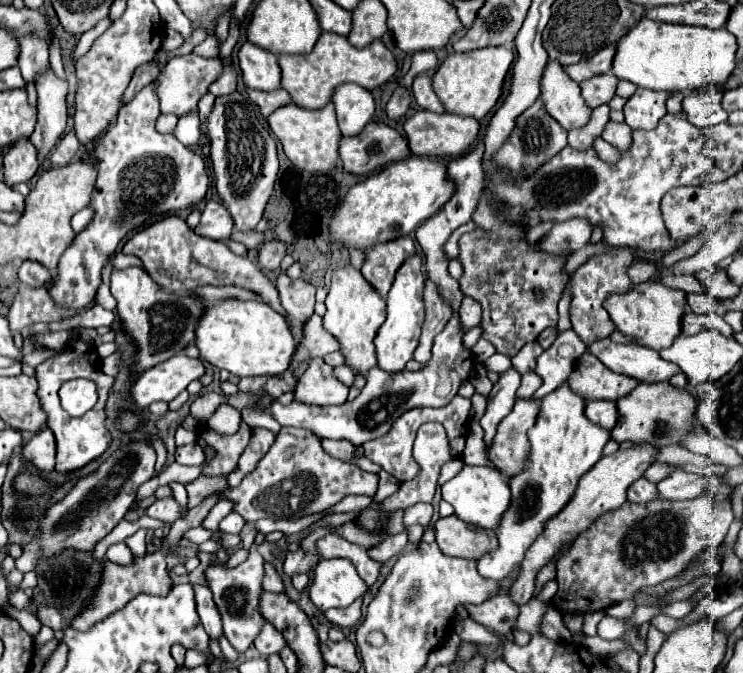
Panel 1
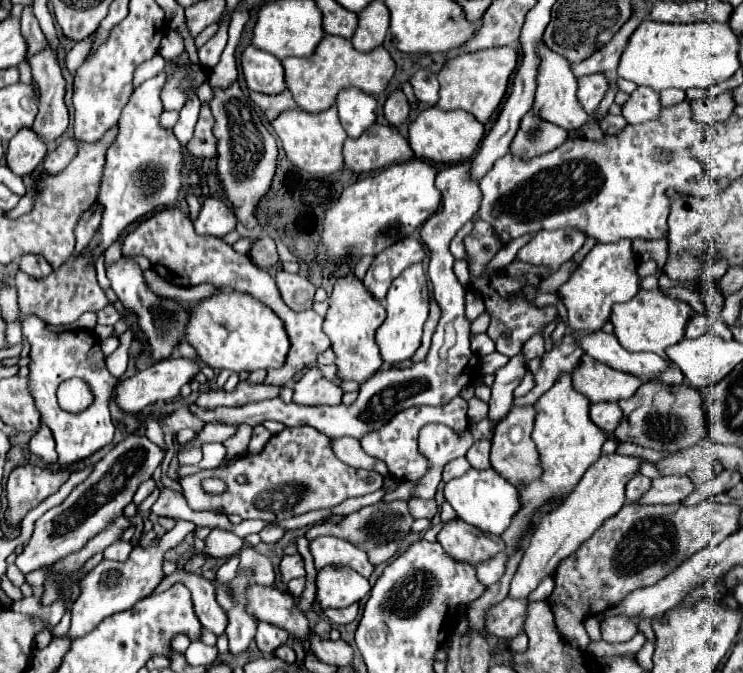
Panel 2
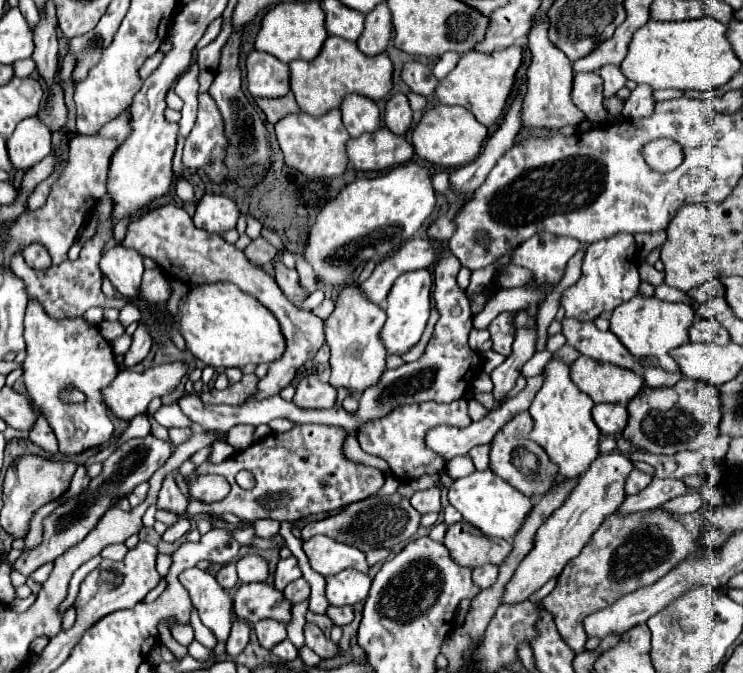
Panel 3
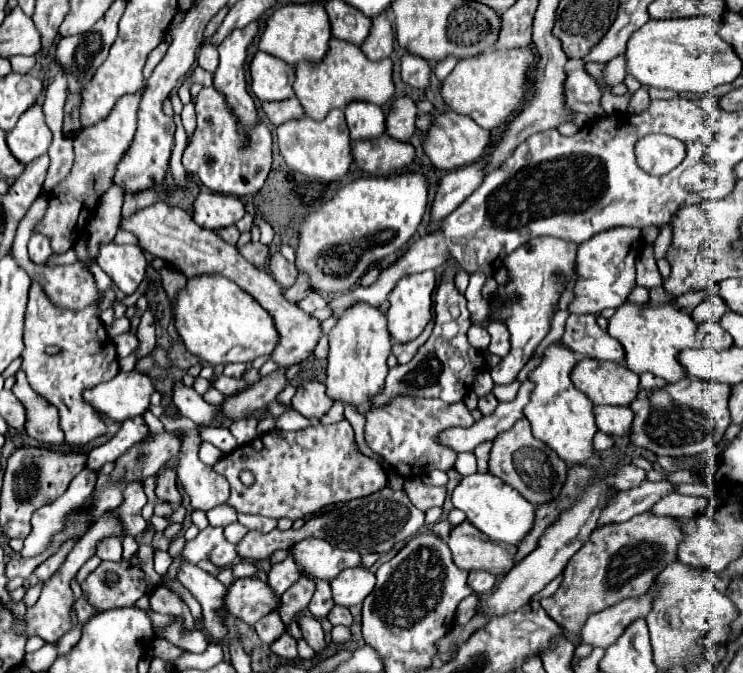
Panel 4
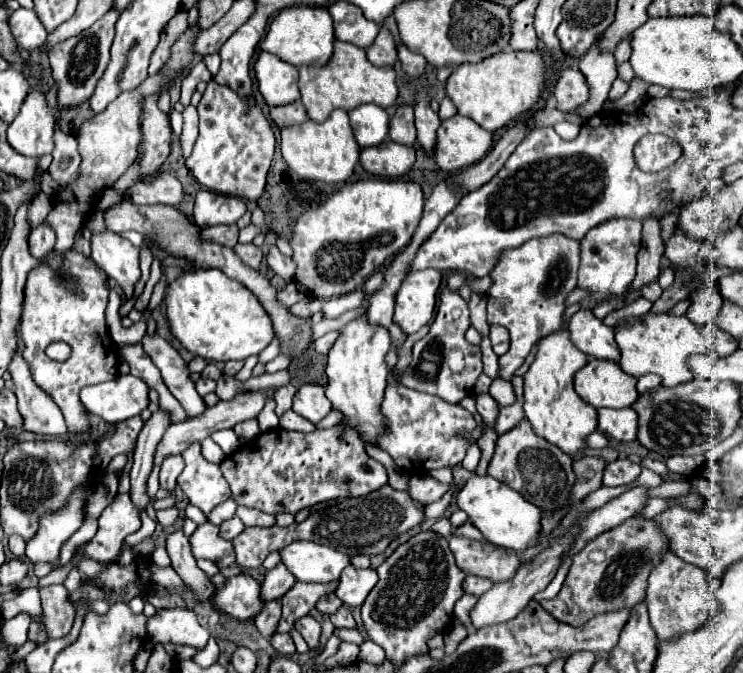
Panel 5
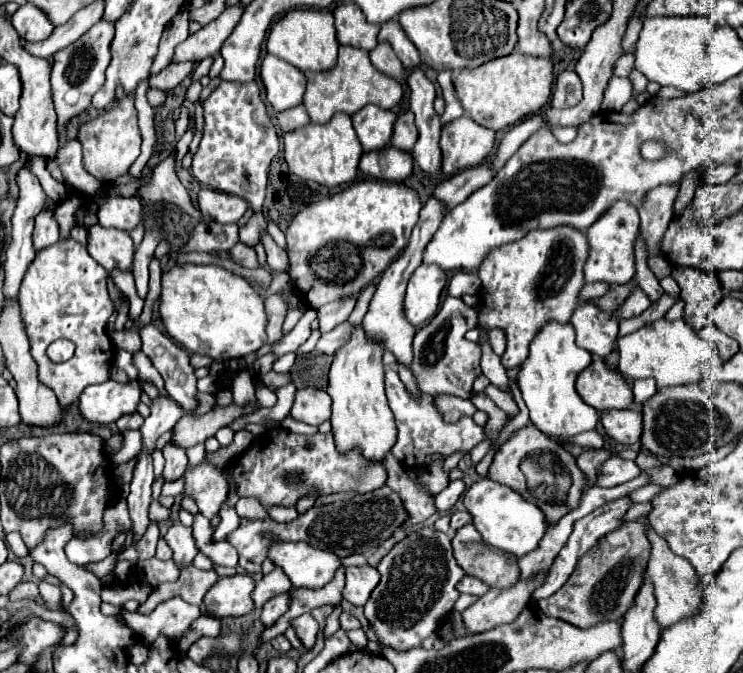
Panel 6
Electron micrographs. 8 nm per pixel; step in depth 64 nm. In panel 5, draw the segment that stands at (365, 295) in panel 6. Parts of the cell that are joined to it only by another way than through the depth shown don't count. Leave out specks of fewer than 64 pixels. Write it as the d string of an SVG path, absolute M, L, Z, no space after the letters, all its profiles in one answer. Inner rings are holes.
M376 271L370 276L363 285L363 290L368 294L373 294L383 282L383 275L380 271ZM364 303L358 309L354 309L349 312L349 314L342 314L338 318L335 319L323 319L317 324L313 326L313 335L311 338L311 344L313 344L319 337L323 336L324 334L339 330L348 324L350 321L360 317L363 315L368 308L368 303Z

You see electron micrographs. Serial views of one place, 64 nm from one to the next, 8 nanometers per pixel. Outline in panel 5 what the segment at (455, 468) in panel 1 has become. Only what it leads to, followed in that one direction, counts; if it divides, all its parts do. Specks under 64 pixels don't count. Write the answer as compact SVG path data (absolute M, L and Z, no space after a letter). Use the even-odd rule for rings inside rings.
M472 444L472 446L468 448L468 454L466 454L466 458L462 460L464 468L466 468L466 470L476 470L476 466L478 466L478 462L480 462L480 456L482 456L482 452L480 452L480 446L478 446L478 444Z

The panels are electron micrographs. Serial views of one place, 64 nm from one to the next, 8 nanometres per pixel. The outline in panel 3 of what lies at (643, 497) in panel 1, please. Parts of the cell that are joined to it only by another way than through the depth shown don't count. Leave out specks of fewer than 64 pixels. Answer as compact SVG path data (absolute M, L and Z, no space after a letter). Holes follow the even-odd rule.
M632 470L630 472L630 476L626 478L626 484L624 484L624 492L626 494L636 494L636 492L640 492L642 488L646 488L648 484L650 484L650 480L652 480L652 476L648 476L646 472L640 472L640 470Z

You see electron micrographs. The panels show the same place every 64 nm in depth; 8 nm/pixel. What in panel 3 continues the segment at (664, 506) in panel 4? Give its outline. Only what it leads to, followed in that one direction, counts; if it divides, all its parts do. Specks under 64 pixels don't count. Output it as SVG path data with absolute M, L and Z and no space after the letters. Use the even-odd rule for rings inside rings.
M698 492L687 493L674 498L661 506L661 508L670 513L687 514L694 513L703 505L702 498Z

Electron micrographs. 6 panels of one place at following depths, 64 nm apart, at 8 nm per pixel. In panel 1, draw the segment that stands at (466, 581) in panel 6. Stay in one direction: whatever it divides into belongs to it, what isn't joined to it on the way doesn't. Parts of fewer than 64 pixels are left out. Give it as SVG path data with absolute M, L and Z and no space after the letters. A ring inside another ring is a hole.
M568 382L540 400L540 414L534 428L528 432L532 450L528 466L518 476L510 478L512 506L504 514L498 534L498 548L478 560L478 572L490 580L502 580L514 566L520 566L526 550L542 532L546 520L556 516L572 498L576 484L584 472L588 472L600 458L602 448L610 440L610 432L592 424L584 414L586 400L576 396Z

